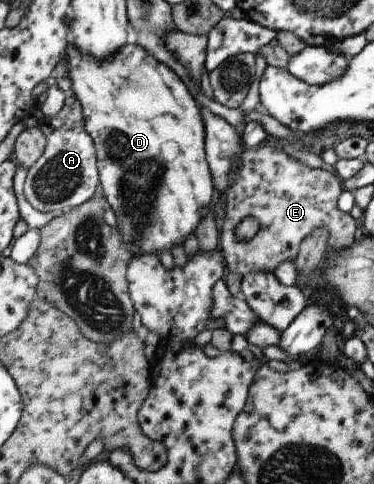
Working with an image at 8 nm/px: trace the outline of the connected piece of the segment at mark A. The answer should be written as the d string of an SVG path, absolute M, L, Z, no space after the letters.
M69 92L62 109L53 117L43 117L38 126L45 135L43 155L27 171L23 192L31 205L42 213L63 211L79 206L101 187L95 145L83 125L83 109Z

